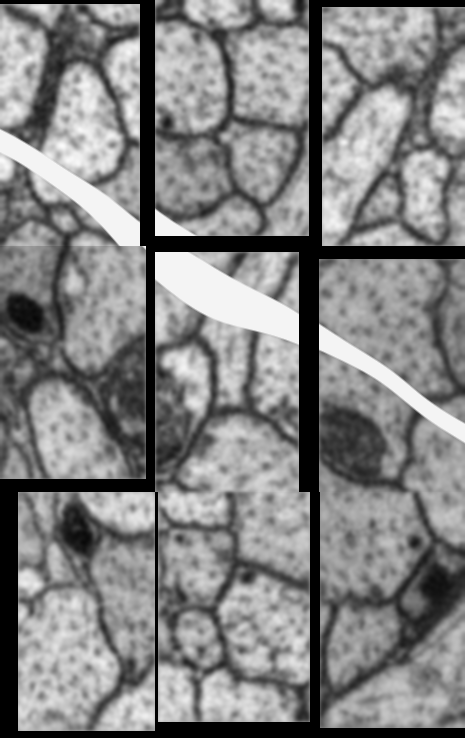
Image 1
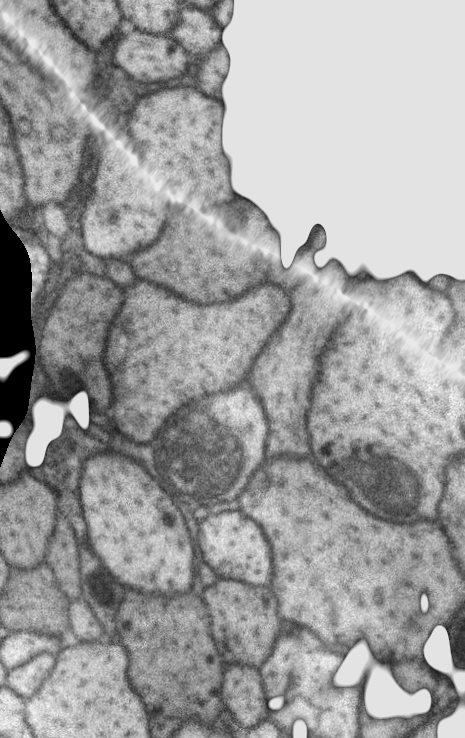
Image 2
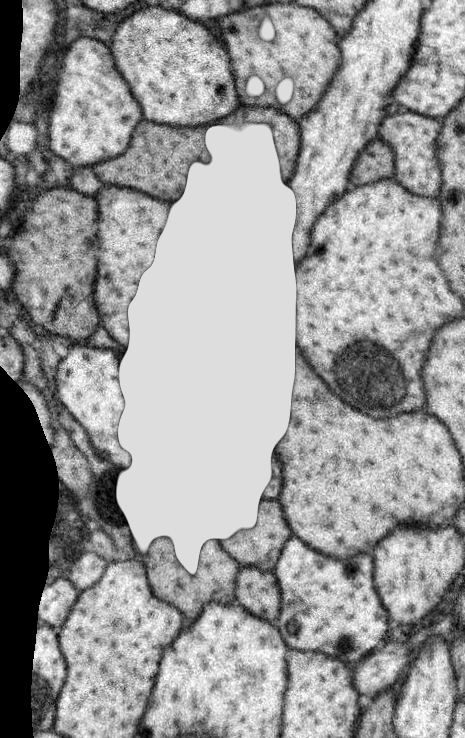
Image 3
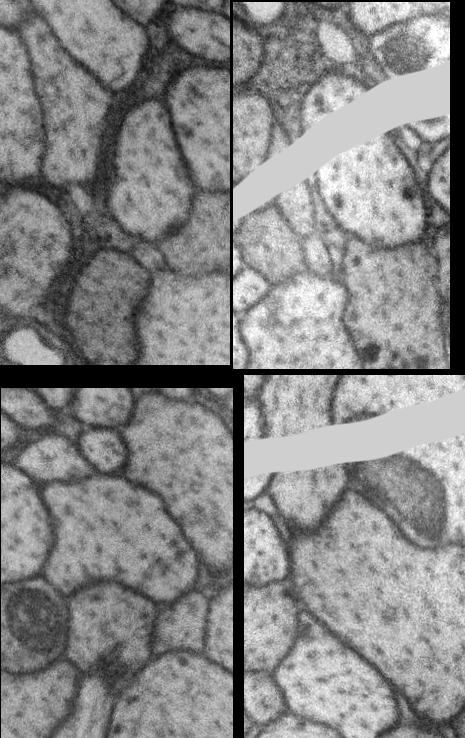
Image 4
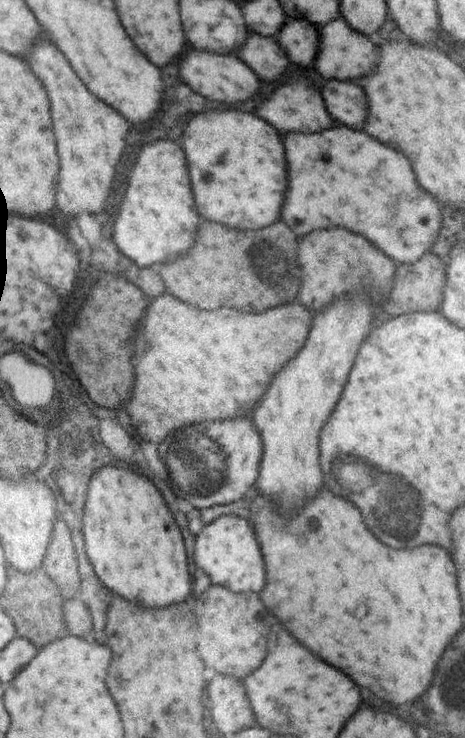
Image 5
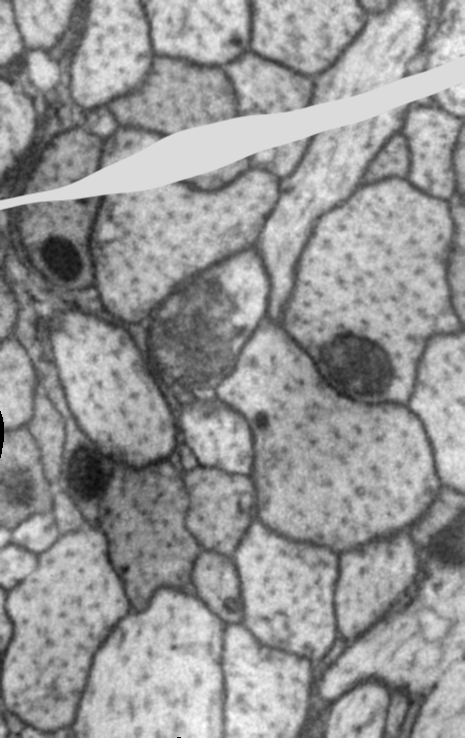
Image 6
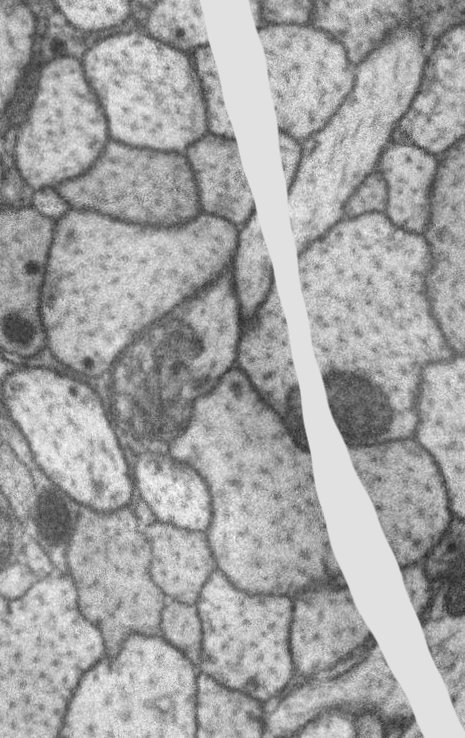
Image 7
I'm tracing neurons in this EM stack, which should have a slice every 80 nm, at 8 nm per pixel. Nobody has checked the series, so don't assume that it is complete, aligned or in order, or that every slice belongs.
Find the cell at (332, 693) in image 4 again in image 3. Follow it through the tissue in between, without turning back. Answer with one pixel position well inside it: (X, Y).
(330, 605)

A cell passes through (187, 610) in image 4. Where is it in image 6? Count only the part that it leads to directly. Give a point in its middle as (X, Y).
(395, 160)

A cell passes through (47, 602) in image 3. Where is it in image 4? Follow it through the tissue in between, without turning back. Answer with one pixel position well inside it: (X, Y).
(250, 287)

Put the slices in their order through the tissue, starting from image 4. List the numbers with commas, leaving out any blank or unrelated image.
4, 5, 2, 1, 6, 7, 3

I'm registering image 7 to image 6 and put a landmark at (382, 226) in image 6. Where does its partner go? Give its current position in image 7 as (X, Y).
(365, 264)

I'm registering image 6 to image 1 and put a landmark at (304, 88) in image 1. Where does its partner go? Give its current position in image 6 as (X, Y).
(326, 39)

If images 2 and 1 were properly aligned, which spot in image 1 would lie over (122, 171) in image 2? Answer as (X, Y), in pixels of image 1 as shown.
(85, 111)

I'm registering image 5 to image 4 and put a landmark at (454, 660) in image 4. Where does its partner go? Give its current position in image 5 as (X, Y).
(419, 651)

